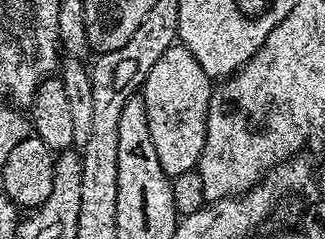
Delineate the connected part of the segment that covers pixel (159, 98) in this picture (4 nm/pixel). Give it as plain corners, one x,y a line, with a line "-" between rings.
179,43
165,51
150,75
146,75
142,96
150,119
150,139
158,153
158,163
169,179
191,173
200,164
212,91
210,79
198,67
194,55

